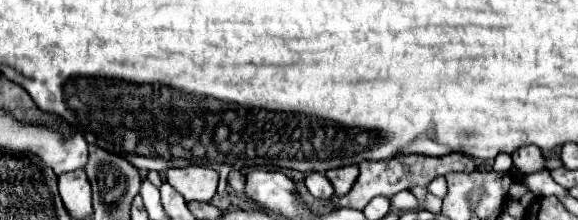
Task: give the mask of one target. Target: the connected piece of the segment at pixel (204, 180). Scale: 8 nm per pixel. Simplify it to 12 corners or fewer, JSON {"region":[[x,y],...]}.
{"region":[[189,165],[169,169],[167,183],[185,201],[211,201],[219,173]]}

